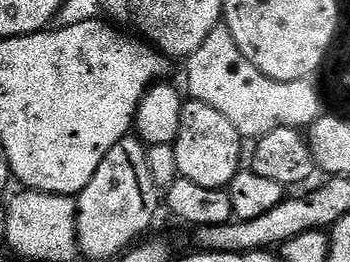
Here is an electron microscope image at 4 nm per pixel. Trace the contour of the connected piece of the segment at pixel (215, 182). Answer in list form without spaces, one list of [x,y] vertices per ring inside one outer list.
[[[185,100],[182,115],[184,118],[174,145],[174,156],[178,159],[181,177],[190,179],[190,183],[198,183],[198,187],[224,189],[242,169],[242,138],[239,131],[234,123],[230,123],[230,119],[226,119],[226,115],[222,115],[222,111],[214,111],[214,107],[201,101]]]

